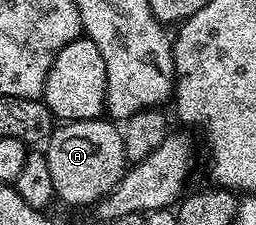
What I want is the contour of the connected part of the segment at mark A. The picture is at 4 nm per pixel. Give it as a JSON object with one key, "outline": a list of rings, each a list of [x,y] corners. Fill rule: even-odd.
{"outline":[[[103,117],[76,119],[56,126],[46,140],[45,154],[53,177],[54,198],[71,207],[90,208],[104,199],[119,184],[129,163],[123,148],[122,130]]]}

